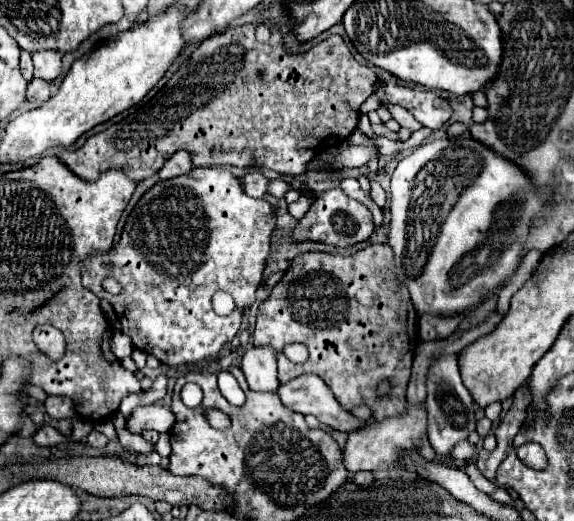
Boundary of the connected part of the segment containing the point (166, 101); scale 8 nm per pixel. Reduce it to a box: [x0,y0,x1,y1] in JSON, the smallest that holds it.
[57,24,375,182]

